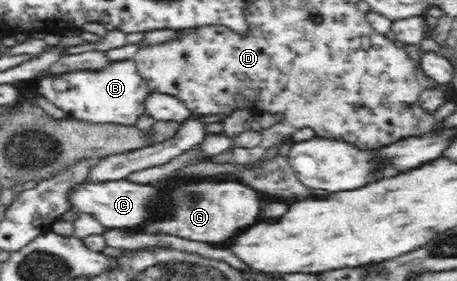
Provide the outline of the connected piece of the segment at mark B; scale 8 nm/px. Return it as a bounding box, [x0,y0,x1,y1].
[37,59,151,125]

